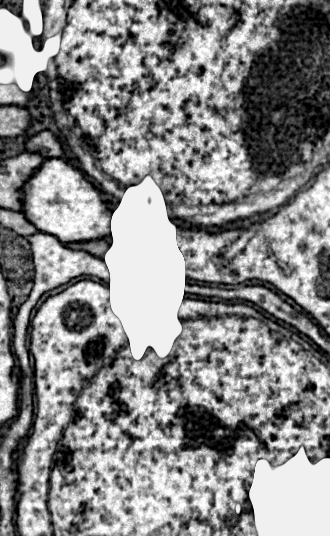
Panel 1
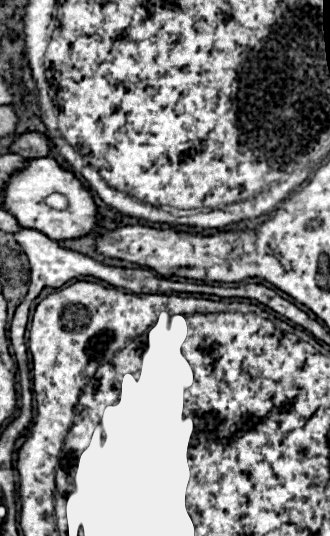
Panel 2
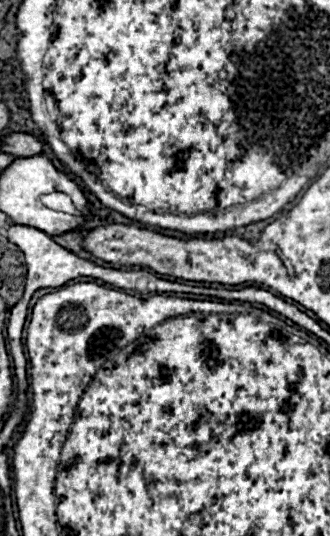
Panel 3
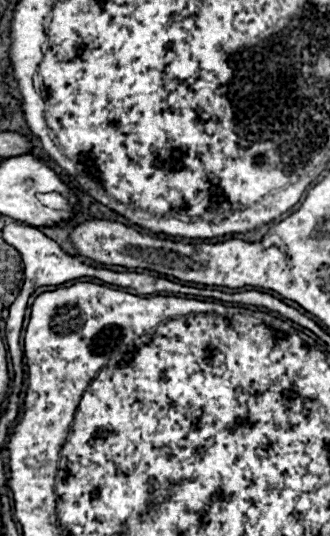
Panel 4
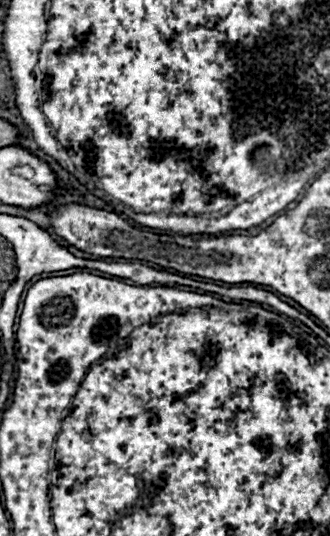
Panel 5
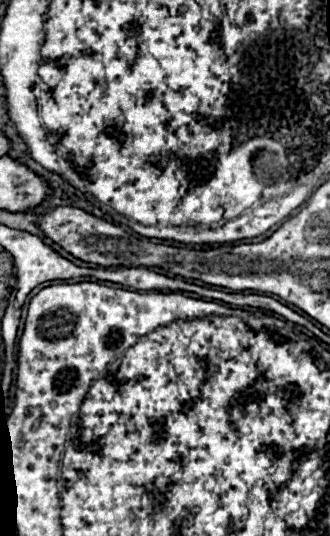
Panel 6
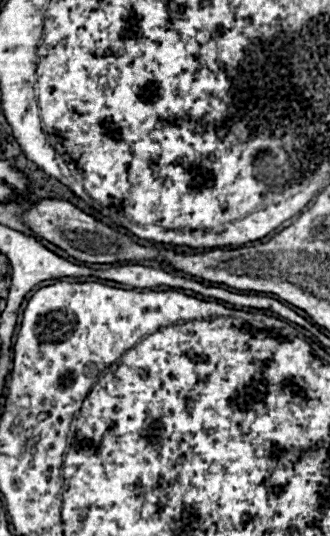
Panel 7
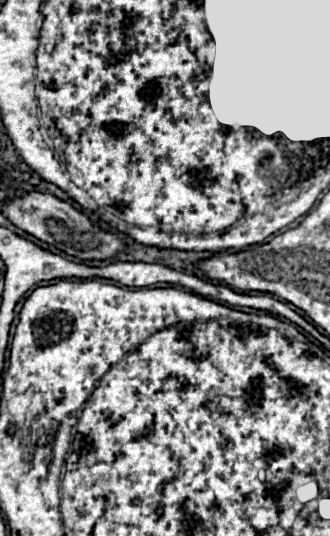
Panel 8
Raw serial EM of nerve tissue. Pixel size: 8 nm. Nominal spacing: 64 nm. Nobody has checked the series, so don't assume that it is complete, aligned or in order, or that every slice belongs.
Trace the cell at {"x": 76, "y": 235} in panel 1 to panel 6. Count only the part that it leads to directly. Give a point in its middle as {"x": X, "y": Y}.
{"x": 1, "y": 183}

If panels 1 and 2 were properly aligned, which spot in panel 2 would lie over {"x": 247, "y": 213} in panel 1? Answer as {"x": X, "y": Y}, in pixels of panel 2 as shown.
{"x": 244, "y": 209}

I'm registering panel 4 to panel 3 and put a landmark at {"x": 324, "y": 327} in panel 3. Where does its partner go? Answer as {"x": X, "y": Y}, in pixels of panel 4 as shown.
{"x": 324, "y": 327}

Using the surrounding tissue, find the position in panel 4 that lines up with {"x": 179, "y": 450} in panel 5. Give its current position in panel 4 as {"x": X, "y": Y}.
{"x": 186, "y": 457}

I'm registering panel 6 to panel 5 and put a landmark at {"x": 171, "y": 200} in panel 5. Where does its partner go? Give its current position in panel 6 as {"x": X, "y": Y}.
{"x": 173, "y": 208}

